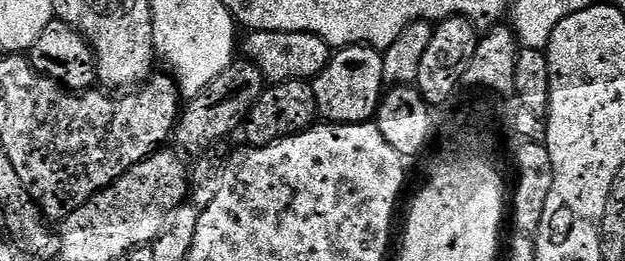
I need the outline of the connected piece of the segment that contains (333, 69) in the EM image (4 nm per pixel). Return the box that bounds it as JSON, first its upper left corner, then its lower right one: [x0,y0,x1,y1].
[310,46,386,126]

